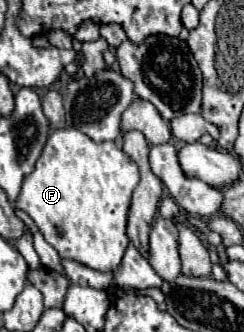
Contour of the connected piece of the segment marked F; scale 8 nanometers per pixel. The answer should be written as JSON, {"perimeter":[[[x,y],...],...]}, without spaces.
{"perimeter":[[[57,129],[49,135],[35,169],[23,179],[17,207],[23,209],[39,227],[45,241],[59,253],[61,259],[71,259],[95,271],[119,269],[123,253],[129,245],[125,225],[131,203],[131,193],[139,183],[137,165],[113,141],[93,143],[77,129]]]}

